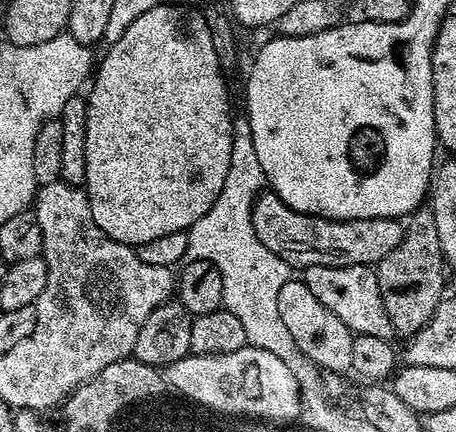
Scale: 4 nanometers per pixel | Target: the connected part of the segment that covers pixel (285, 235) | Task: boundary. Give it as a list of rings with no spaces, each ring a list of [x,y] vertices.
[[[271,190],[261,192],[257,198],[252,221],[262,246],[274,250],[278,258],[297,270],[310,266],[375,266],[404,240],[404,224],[397,217],[328,220],[325,216],[302,214],[286,206]]]

